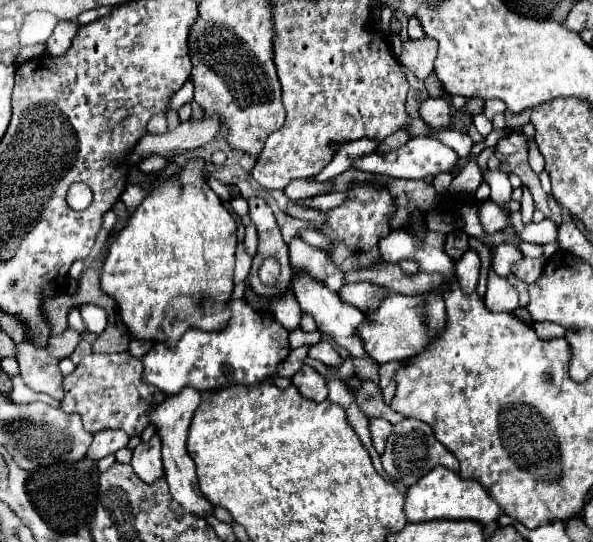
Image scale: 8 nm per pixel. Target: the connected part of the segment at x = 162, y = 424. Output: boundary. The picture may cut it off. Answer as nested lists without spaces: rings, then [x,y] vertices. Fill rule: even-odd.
[[[183,389],[181,393],[177,395],[169,395],[167,401],[163,401],[161,405],[153,407],[149,411],[149,417],[153,421],[153,425],[157,427],[157,433],[163,441],[163,465],[165,465],[165,479],[169,483],[169,489],[171,489],[171,495],[173,499],[189,513],[197,515],[197,517],[207,517],[207,515],[213,515],[213,509],[215,505],[205,499],[205,495],[201,493],[199,489],[199,483],[197,483],[197,475],[195,475],[195,463],[193,459],[189,457],[187,449],[185,449],[185,441],[187,441],[187,433],[189,433],[189,425],[191,425],[191,419],[193,419],[193,413],[195,409],[199,407],[201,403],[201,393],[197,393],[195,389]]]

